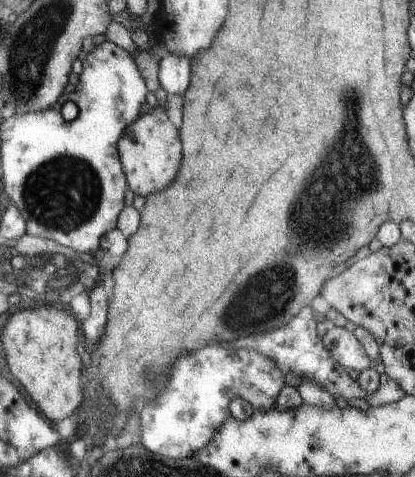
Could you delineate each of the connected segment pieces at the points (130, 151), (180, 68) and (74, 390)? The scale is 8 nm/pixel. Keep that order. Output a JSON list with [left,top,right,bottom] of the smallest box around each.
[[118,105,181,196],[158,53,190,93],[1,305,84,422]]

